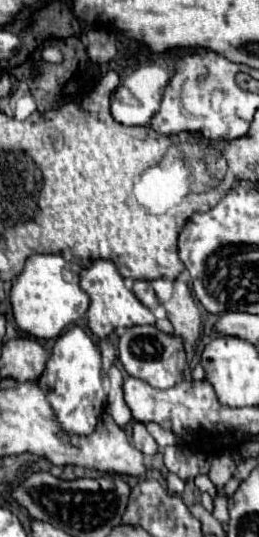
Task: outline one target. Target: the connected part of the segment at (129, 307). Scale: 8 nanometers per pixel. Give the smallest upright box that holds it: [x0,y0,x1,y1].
[81,260,157,338]

